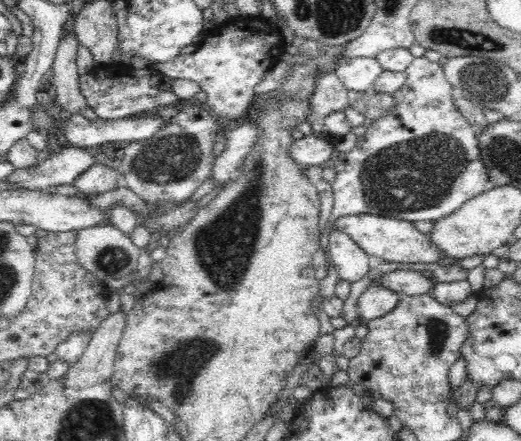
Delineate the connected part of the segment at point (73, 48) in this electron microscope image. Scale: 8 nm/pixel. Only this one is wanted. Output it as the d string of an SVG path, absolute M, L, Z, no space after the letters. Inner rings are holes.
M72 30L60 38L51 69L52 77L48 80L56 86L59 108L72 115L83 114L88 106L78 85L81 74L77 71L75 58L80 45Z

